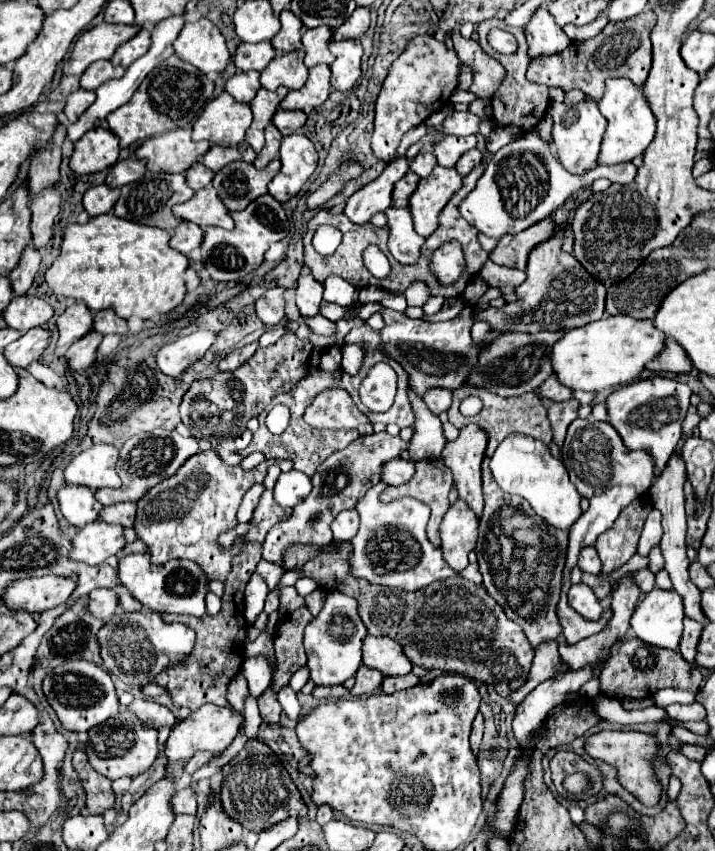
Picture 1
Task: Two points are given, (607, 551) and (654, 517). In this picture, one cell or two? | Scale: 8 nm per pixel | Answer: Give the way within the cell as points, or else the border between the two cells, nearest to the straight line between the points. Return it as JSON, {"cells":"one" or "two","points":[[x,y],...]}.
{"cells":"two","points":[[636,553],[639,538],[641,537],[647,516],[649,515],[650,509],[652,509],[652,507]]}

